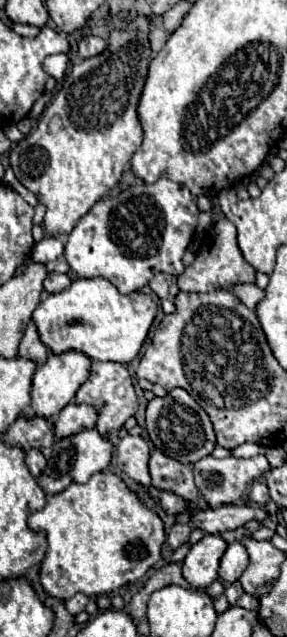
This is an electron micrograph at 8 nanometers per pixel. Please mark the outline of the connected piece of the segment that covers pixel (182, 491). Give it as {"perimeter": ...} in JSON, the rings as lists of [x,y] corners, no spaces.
{"perimeter":[[[154,449],[150,455],[150,477],[154,489],[172,491],[188,503],[194,503],[200,497],[192,479],[192,467],[166,457],[158,449]]]}

